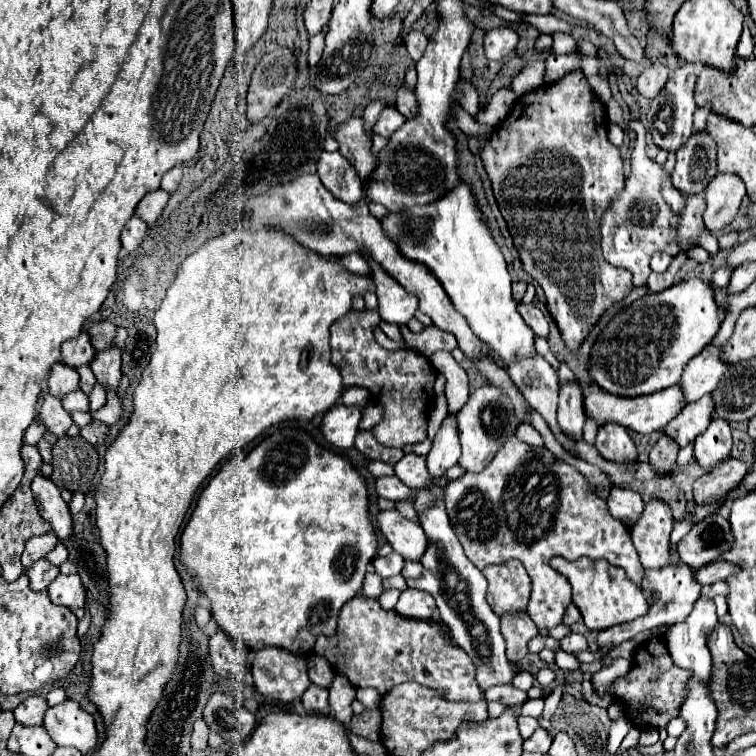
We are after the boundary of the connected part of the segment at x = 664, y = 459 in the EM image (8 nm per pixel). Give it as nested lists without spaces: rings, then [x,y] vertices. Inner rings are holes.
[[[663,434],[653,444],[651,454],[649,454],[649,462],[651,462],[655,472],[665,474],[671,470],[673,462],[677,460],[677,454],[679,454],[679,446],[675,446],[675,440],[671,440],[671,438],[667,438],[667,434]]]

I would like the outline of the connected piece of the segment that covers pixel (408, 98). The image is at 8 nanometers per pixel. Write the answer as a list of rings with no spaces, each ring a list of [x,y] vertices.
[[[403,86],[399,88],[399,96],[397,96],[397,102],[395,102],[395,106],[399,108],[399,110],[403,110],[403,112],[407,112],[407,118],[411,118],[417,110],[417,100],[415,100],[415,94],[413,92],[409,92],[409,90],[405,90]]]

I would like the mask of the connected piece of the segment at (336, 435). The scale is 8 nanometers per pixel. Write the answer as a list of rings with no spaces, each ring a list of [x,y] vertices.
[[[337,404],[327,410],[321,432],[325,440],[337,448],[353,448],[353,438],[359,430],[363,408],[361,406],[345,406]]]

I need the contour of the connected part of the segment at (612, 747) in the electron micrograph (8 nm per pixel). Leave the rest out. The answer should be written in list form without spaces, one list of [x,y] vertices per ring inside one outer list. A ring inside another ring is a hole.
[[[613,720],[611,722],[611,730],[609,730],[609,744],[607,744],[607,750],[611,754],[615,754],[619,750],[619,744],[621,740],[627,736],[627,732],[631,730],[631,722],[627,720]]]

